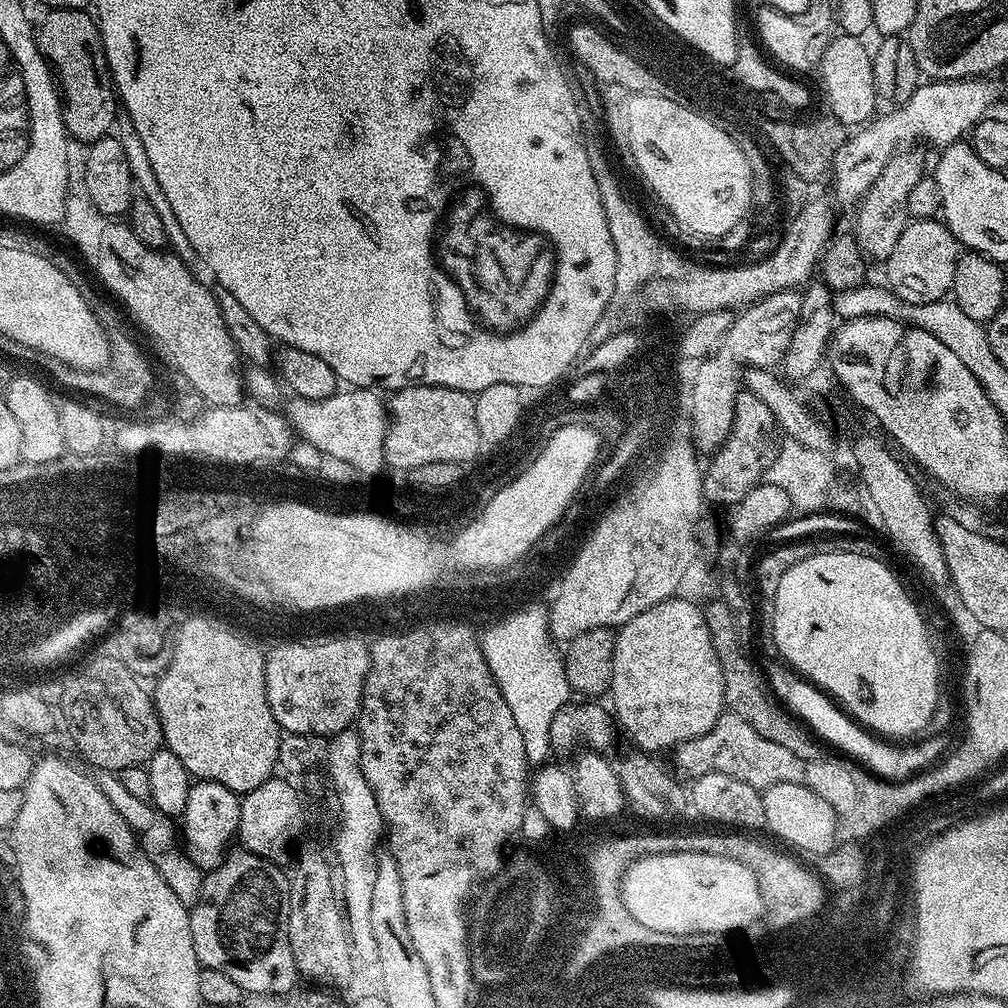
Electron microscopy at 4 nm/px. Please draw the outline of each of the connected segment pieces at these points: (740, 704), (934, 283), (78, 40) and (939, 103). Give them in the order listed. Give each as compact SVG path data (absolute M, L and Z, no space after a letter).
M720 600L714 601L709 608L705 607L703 613L722 670L725 709L738 714L738 718L742 718L742 722L754 726L754 730L758 730L758 734L762 734L762 738L770 738L770 742L780 742L782 737L780 724L790 720L790 716L772 693L767 675L751 660L751 622L744 616L736 616L735 610Z
M943 219L912 220L902 230L902 238L898 238L888 259L883 261L887 287L905 305L933 304L945 299L951 293L954 270L961 255L962 249Z
M53 8L45 13L44 21L38 24L36 45L58 85L65 132L73 141L81 140L81 145L87 146L113 131L118 111L118 97L102 46L100 25L93 13L83 8Z
M973 78L921 83L905 104L893 107L885 116L877 115L871 122L853 131L837 150L831 164L830 176L833 177L837 198L844 204L859 205L860 199L874 186L878 174L882 174L886 162L895 153L919 145L916 144L919 140L933 144L936 150L963 141L974 125L989 115L991 108L988 107L996 100L996 88L990 81L988 78Z

